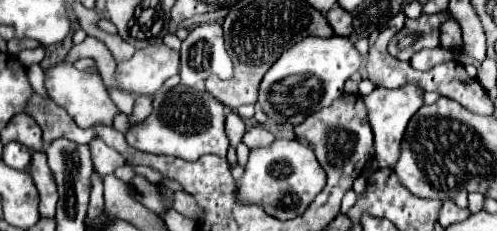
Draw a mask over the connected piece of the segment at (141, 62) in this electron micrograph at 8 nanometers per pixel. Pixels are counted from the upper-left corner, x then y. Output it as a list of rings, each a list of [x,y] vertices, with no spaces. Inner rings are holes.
[[[166,44],[136,50],[128,62],[118,64],[118,84],[124,90],[140,94],[154,94],[170,76],[178,74],[180,54]]]

